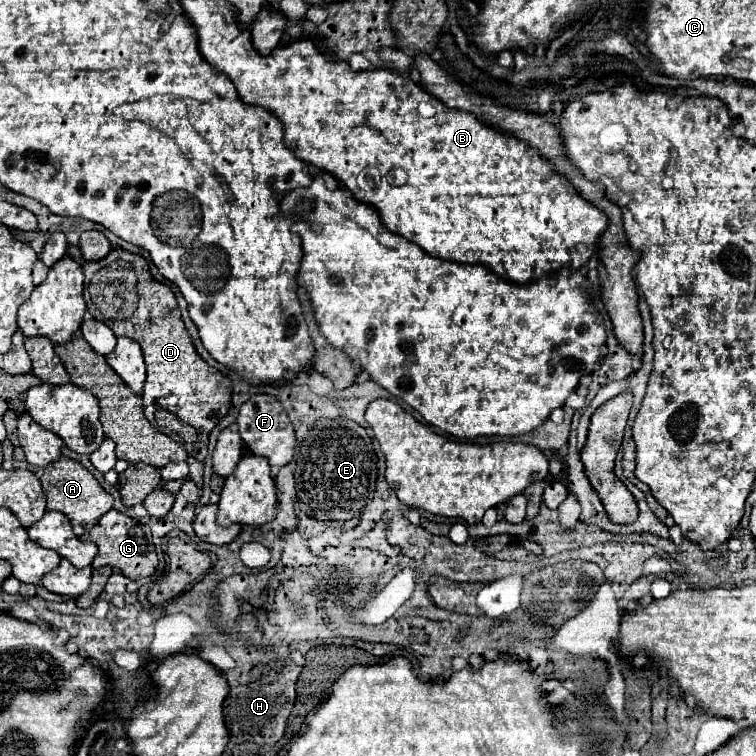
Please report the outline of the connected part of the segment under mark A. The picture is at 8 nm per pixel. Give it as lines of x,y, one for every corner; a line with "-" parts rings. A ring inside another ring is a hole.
60,457
58,461
44,467
40,481
42,481
42,489
46,493
46,509
64,513
70,519
76,535
84,535
88,529
92,529
98,523
98,519
104,513
108,513
114,505
112,495
100,487
100,483
94,479
94,475
90,471
86,471
78,461
68,459
68,457

